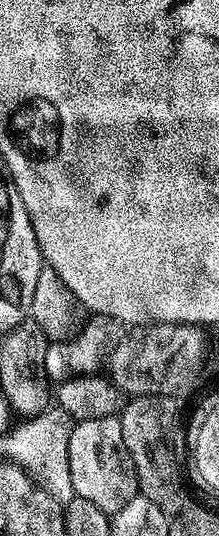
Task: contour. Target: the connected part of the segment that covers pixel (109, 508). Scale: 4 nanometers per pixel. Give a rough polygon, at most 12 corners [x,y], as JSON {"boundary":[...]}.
{"boundary":[[121,417],[74,422],[77,497],[111,516],[139,497]]}

